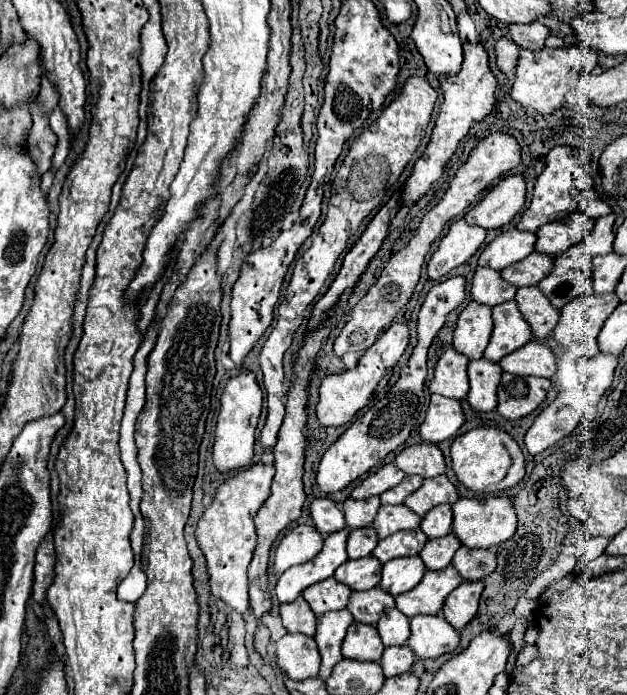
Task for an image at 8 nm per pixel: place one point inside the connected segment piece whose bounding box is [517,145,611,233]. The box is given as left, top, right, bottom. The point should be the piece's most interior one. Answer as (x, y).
(565, 185)

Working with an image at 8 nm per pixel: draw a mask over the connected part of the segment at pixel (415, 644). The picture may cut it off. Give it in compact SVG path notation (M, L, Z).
M417 615L411 619L409 647L419 659L451 653L459 645L459 631L443 615Z

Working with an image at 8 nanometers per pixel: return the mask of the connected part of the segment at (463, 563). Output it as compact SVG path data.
M461 545L453 557L453 565L465 581L477 581L487 577L497 563L491 549L469 549Z

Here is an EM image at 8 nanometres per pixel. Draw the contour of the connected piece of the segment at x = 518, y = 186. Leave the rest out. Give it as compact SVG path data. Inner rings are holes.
M507 175L505 179L501 179L473 209L467 211L465 221L469 221L469 225L481 225L483 229L497 229L507 225L525 205L525 181L521 175Z

